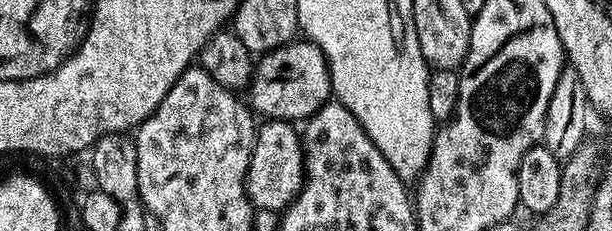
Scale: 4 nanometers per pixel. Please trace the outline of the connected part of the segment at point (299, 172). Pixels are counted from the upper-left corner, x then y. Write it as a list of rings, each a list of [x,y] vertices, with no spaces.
[[[267,119],[257,127],[250,158],[249,170],[246,173],[246,193],[250,203],[258,210],[281,213],[294,202],[305,182],[305,145],[301,133],[287,119]]]

